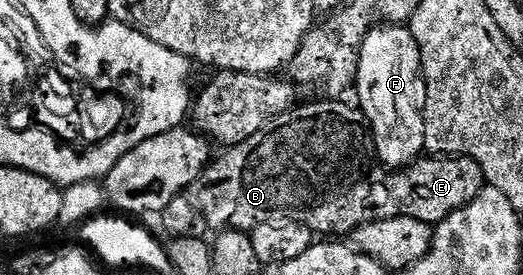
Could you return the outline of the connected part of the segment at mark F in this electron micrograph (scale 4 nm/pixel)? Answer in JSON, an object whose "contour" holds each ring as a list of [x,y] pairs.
{"contour":[[[381,24],[370,30],[359,52],[356,90],[356,101],[369,124],[373,147],[382,166],[400,170],[426,153],[425,80],[421,76],[419,48],[408,28],[401,24]]]}

